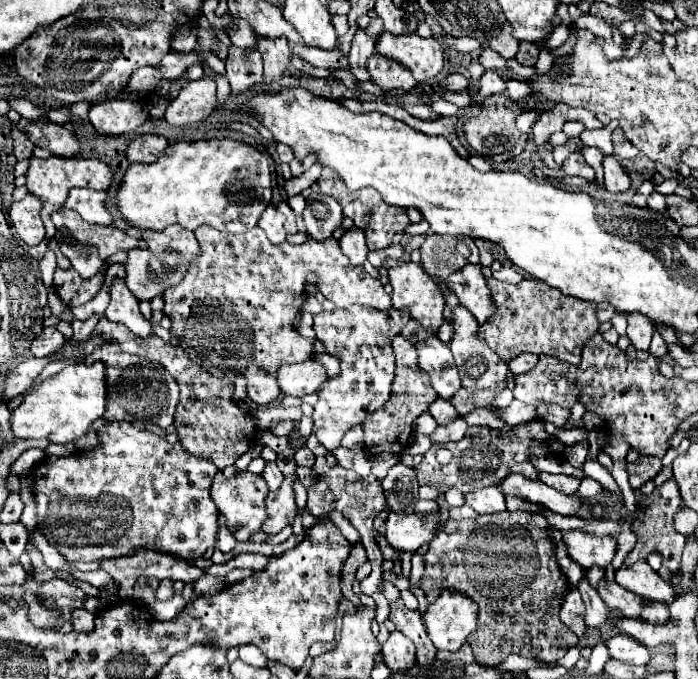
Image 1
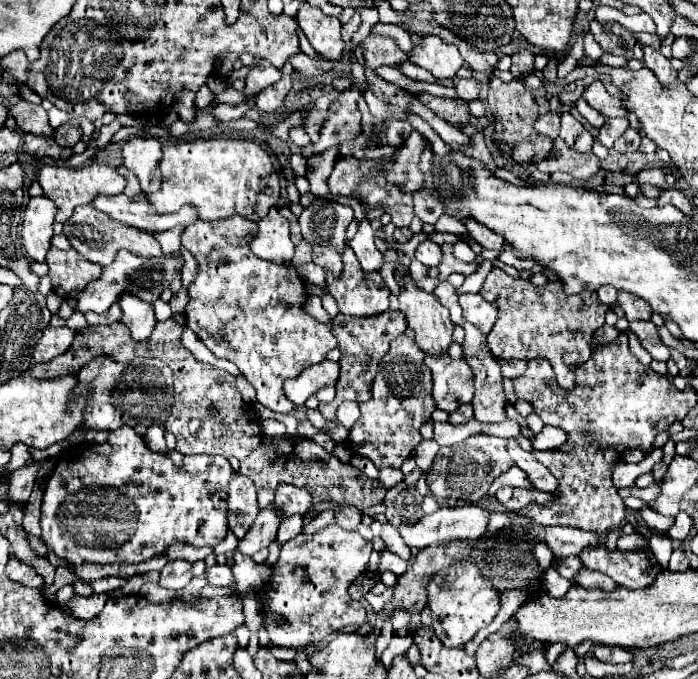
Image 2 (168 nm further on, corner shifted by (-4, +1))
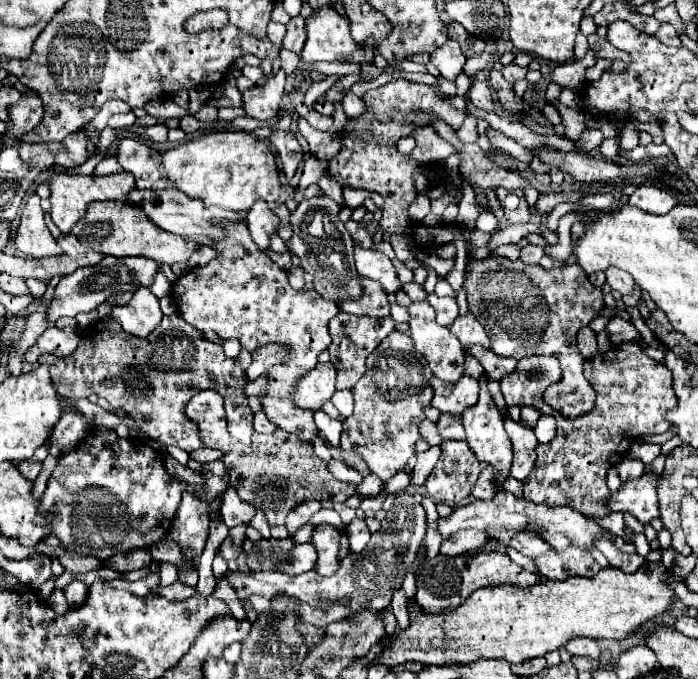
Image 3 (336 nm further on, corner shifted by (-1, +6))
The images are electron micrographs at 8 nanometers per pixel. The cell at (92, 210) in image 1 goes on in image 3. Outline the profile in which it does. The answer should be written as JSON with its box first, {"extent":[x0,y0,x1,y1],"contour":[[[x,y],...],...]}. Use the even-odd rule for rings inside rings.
{"extent":[126,188,246,240],"contour":[[[136,188],[128,194],[126,200],[130,200],[132,204],[142,206],[146,216],[154,224],[158,224],[166,232],[172,232],[172,234],[178,234],[178,236],[190,236],[190,238],[204,236],[204,238],[210,238],[210,240],[220,240],[222,236],[226,236],[226,232],[224,232],[222,226],[212,222],[214,218],[228,220],[228,222],[244,222],[246,220],[244,212],[230,212],[230,210],[222,210],[222,208],[204,208],[204,204],[200,200],[192,200],[184,192],[178,192],[176,188],[174,190],[158,190],[158,192]]]}

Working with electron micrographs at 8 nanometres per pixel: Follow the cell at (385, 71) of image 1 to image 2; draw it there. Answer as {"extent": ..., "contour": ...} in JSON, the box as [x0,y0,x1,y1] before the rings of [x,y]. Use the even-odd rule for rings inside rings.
{"extent":[363,35,407,69],"contour":[[[369,35],[363,43],[363,55],[365,55],[365,65],[369,69],[379,69],[383,65],[389,67],[397,67],[399,63],[403,63],[407,57],[389,37],[379,37],[379,35]]]}

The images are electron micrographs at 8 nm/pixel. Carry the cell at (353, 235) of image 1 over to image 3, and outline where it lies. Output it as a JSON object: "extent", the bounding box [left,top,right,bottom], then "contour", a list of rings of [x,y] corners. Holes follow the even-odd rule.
{"extent":[354,246,402,294],"contour":[[[356,246],[354,254],[356,254],[356,270],[360,276],[380,282],[388,294],[396,294],[398,290],[402,290],[402,284],[388,256],[374,250],[364,250],[360,246]]]}

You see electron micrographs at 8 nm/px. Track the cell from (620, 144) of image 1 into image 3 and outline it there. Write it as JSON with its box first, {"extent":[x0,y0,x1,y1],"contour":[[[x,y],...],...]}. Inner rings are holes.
{"extent":[598,136,618,160],"contour":[[[616,136],[616,138],[606,138],[606,140],[598,146],[598,152],[600,152],[600,156],[612,160],[612,158],[618,154],[618,136]]]}

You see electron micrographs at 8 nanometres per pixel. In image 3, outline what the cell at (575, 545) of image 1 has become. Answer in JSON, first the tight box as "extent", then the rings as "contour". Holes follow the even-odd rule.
{"extent":[440,530,488,556],"contour":[[[466,530],[466,532],[454,532],[454,536],[446,538],[440,546],[440,554],[446,556],[462,556],[468,550],[480,548],[482,544],[488,542],[488,536],[484,532],[476,530]]]}

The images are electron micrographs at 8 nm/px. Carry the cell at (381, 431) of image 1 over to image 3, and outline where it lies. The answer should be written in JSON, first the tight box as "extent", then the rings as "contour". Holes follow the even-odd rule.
{"extent":[342,332,432,482],"contour":[[[390,332],[368,356],[366,372],[352,388],[354,412],[344,420],[342,448],[358,452],[382,482],[388,482],[414,456],[414,444],[420,438],[418,424],[424,420],[424,406],[432,400],[430,376],[432,372],[416,354],[412,338],[402,332]]]}

